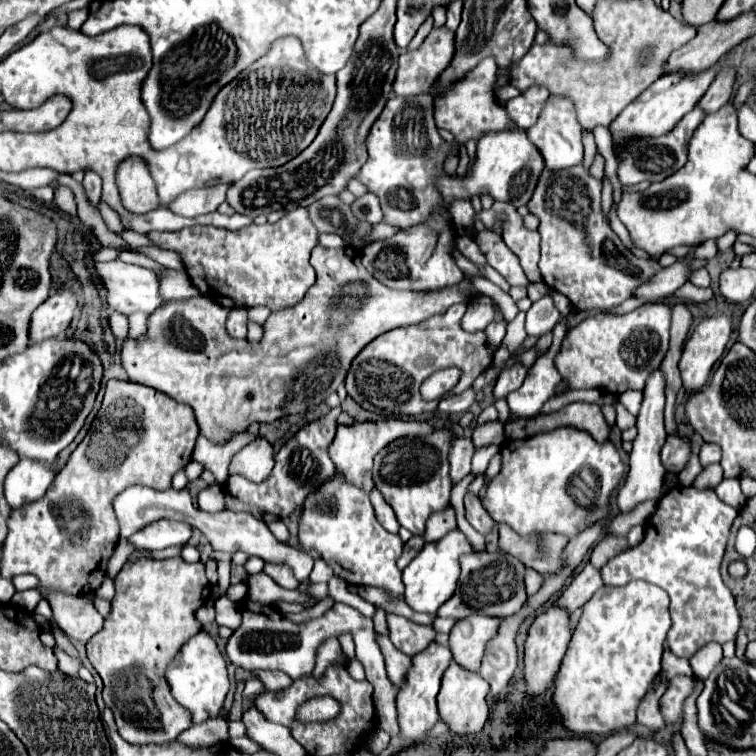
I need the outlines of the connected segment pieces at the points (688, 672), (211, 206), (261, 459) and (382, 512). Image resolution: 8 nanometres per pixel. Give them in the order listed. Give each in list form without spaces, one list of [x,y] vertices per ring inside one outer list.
[[[670,650],[670,660],[666,660],[666,652],[664,652],[664,660],[662,660],[662,672],[664,676],[692,676],[692,668],[688,664],[688,660],[674,656]]]
[[[218,184],[210,188],[182,192],[176,200],[172,200],[172,204],[168,204],[168,208],[186,218],[196,218],[196,216],[214,212],[224,202],[226,188],[228,188],[226,184]]]
[[[254,440],[234,454],[230,474],[240,474],[252,482],[262,482],[274,468],[274,450],[268,440]]]
[[[376,488],[370,492],[370,502],[372,502],[374,510],[376,510],[378,522],[380,522],[388,532],[398,534],[400,524],[398,524],[398,520],[396,520],[396,514],[394,514],[392,508],[386,504],[386,500],[380,496],[380,492],[376,492]]]

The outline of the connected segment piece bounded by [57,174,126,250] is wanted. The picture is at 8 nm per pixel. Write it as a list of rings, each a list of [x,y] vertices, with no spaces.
[[[61,174],[57,182],[60,185],[67,186],[74,190],[74,196],[76,196],[76,202],[78,202],[78,218],[80,218],[80,222],[82,222],[88,230],[92,230],[94,238],[100,240],[103,246],[125,250],[123,247],[126,246],[126,243],[120,237],[116,236],[116,234],[112,234],[112,232],[108,230],[108,226],[104,226],[104,220],[102,220],[100,212],[94,210],[94,206],[90,204],[86,192],[82,190],[84,186],[67,174]]]

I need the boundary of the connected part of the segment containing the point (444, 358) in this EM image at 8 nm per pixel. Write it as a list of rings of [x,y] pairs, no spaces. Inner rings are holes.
[[[466,304],[450,306],[444,314],[436,314],[420,324],[394,328],[392,332],[386,332],[372,340],[360,352],[346,376],[346,390],[348,396],[354,398],[362,408],[388,414],[388,416],[418,416],[424,412],[432,412],[438,406],[436,402],[426,402],[420,396],[420,384],[436,370],[456,366],[462,370],[462,378],[456,384],[454,392],[464,392],[476,376],[480,376],[492,362],[496,354],[496,346],[492,346],[486,338],[484,330],[478,332],[466,332],[460,322],[466,312]]]

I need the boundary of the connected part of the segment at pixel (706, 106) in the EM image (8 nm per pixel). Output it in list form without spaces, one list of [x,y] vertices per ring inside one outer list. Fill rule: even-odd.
[[[724,66],[722,70],[718,70],[714,82],[710,84],[708,92],[706,92],[704,98],[698,102],[698,106],[700,106],[704,112],[708,112],[708,114],[720,110],[720,108],[730,100],[734,82],[736,82],[736,68]]]

